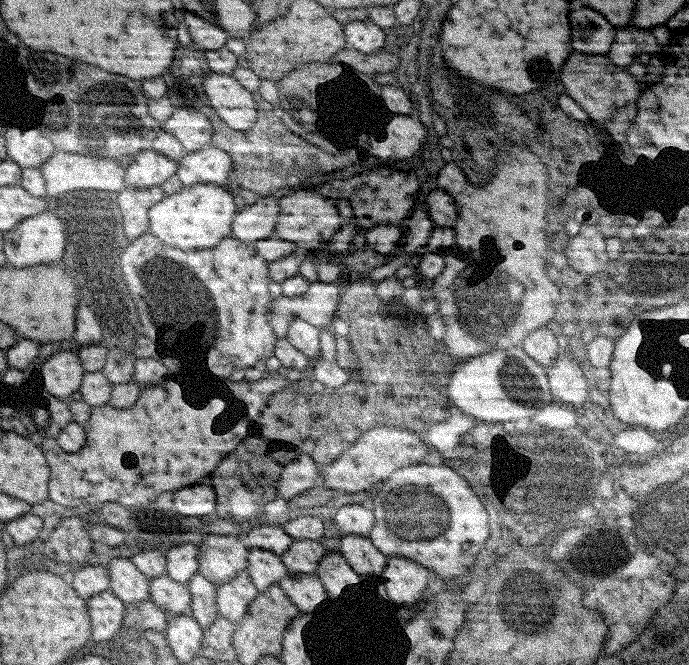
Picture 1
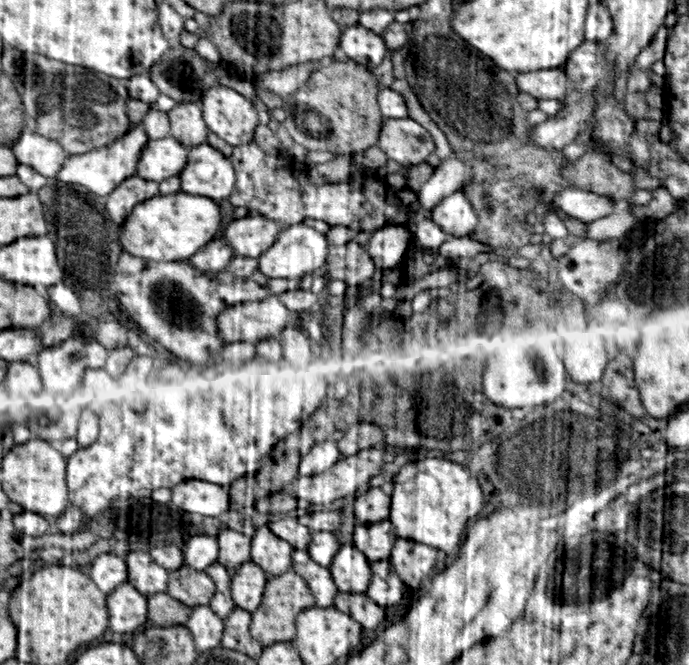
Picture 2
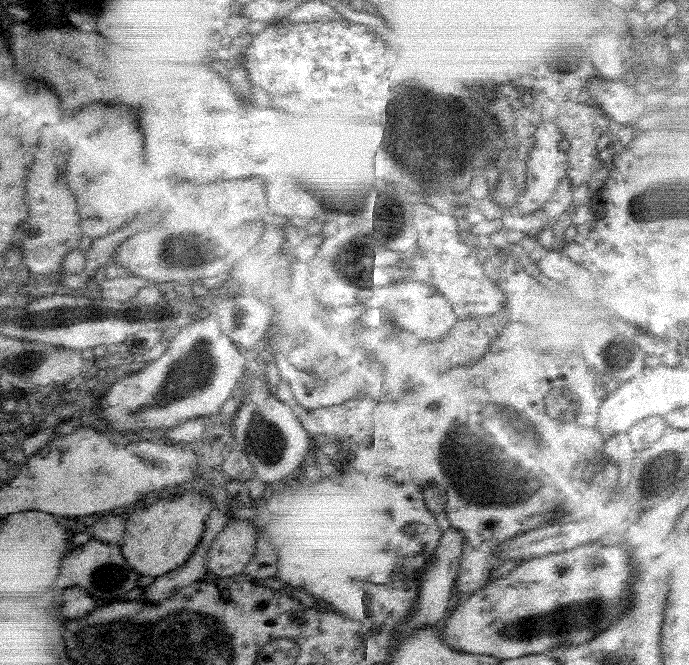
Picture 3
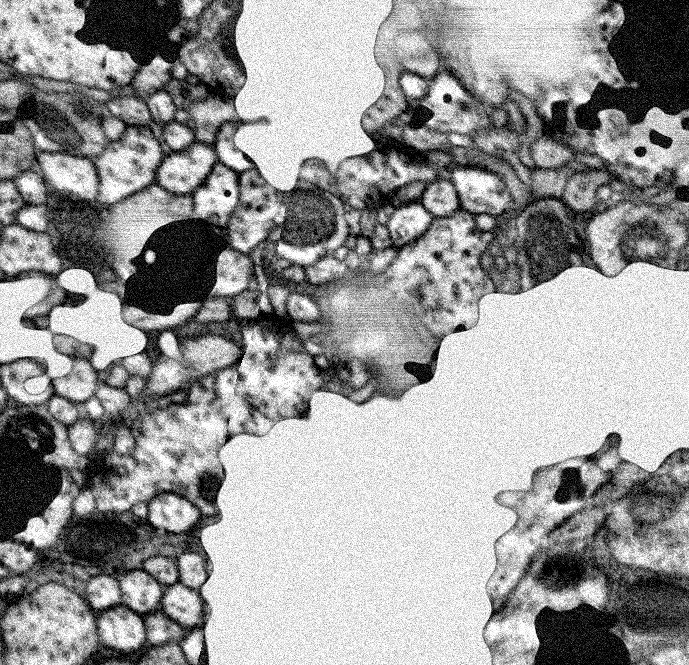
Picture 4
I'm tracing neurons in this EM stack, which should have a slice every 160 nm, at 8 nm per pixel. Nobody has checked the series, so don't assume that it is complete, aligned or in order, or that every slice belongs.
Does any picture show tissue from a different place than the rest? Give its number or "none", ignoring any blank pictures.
3

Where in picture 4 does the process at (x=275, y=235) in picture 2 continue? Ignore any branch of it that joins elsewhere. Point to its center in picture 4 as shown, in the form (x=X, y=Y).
(x=228, y=272)

